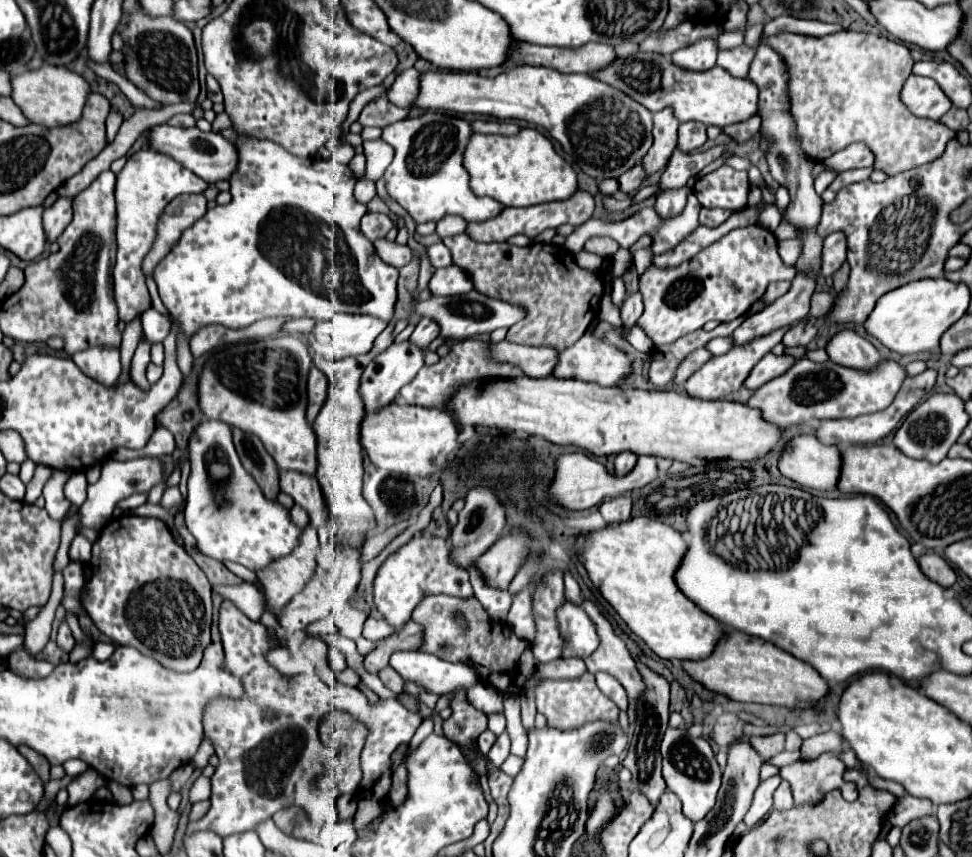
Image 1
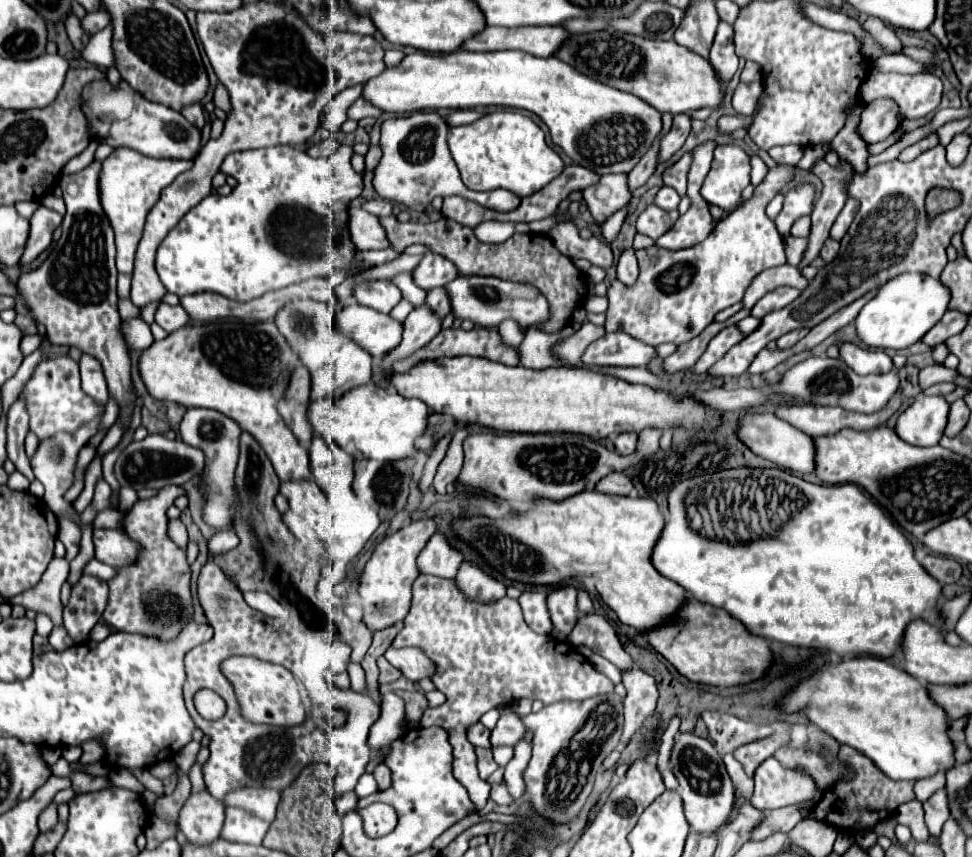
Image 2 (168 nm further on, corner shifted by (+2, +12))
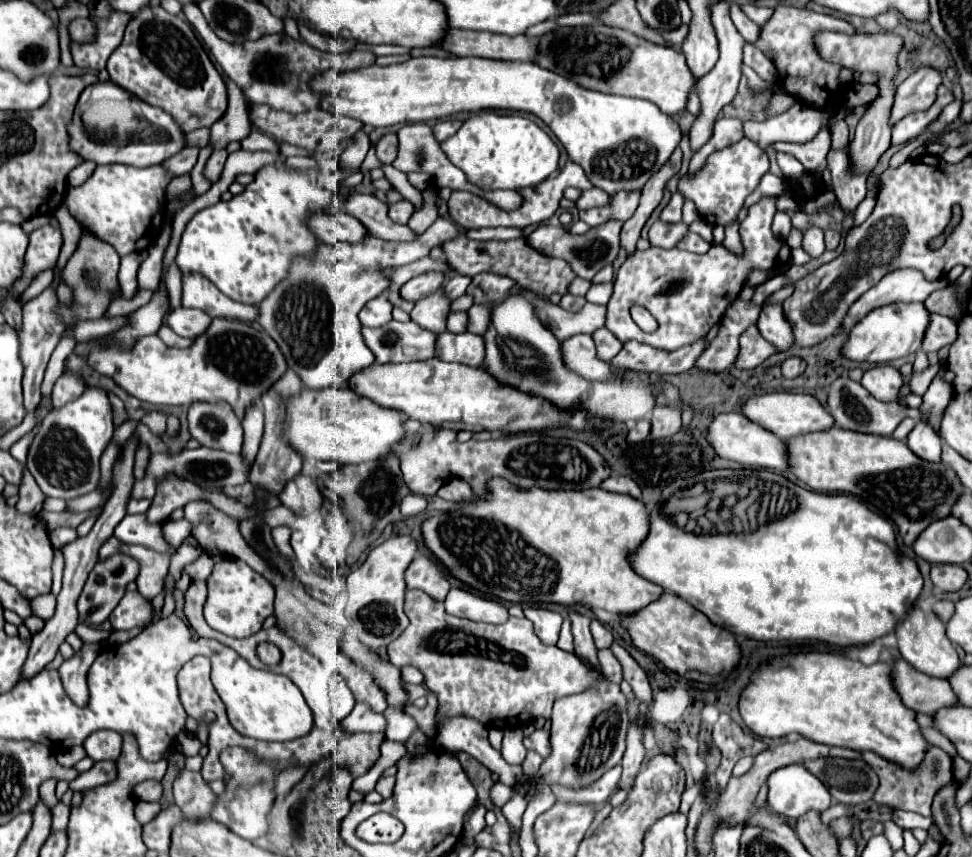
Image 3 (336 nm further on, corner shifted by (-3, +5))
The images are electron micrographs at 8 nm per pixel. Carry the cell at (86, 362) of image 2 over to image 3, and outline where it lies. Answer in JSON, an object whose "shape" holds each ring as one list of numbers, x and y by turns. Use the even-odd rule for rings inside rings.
{"shape":[[90,387,84,391,84,395,80,395,80,399,60,407,60,411,50,409,46,413,30,443,26,469,48,497,72,499,90,493,100,483,100,457,110,443,112,433,114,425,110,401,104,389]]}

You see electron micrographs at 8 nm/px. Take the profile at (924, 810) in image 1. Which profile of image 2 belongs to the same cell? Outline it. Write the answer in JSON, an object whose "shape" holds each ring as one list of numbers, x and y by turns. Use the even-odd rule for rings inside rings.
{"shape":[[943,788,937,790,927,802,923,802,923,810,925,810,925,824,927,824,929,832,931,832,931,836,939,836,941,826,949,818,945,790]]}

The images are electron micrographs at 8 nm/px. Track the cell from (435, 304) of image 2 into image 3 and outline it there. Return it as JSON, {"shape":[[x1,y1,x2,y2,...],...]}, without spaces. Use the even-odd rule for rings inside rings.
{"shape":[[452,275,452,279,448,279,446,287,444,287,444,293,450,297,450,299,456,299,460,295,466,293,470,285,470,277,464,277,464,275]]}

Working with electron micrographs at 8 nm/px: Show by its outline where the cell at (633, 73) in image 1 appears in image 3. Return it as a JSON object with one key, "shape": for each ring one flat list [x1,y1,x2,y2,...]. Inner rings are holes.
{"shape":[[600,23,558,27,556,31,542,35,534,63,548,71,556,71,558,75,564,75,592,91,652,101,666,115,684,111,688,93,694,87,694,77,686,67,682,53,646,41,630,31]]}

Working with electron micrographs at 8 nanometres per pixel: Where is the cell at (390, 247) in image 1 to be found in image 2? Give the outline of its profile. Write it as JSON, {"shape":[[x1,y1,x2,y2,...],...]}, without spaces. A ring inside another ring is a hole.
{"shape":[[359,206,349,208,349,230,351,240,357,250,383,250,391,248,387,234,383,232,383,224,377,216,361,210]]}

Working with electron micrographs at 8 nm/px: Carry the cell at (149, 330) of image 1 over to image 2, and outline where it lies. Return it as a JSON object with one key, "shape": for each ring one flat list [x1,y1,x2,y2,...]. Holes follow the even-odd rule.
{"shape":[[159,302,157,312,155,312,155,322,165,330,165,332,175,332,183,328,189,322,187,312,183,306,169,306,165,302]]}

